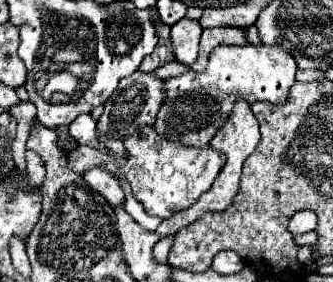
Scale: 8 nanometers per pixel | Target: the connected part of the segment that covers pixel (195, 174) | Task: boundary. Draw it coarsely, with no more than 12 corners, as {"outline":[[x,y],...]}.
{"outline":[[153,125],[123,139],[127,155],[79,145],[69,169],[127,179],[149,215],[191,207],[227,161],[167,141]]}

